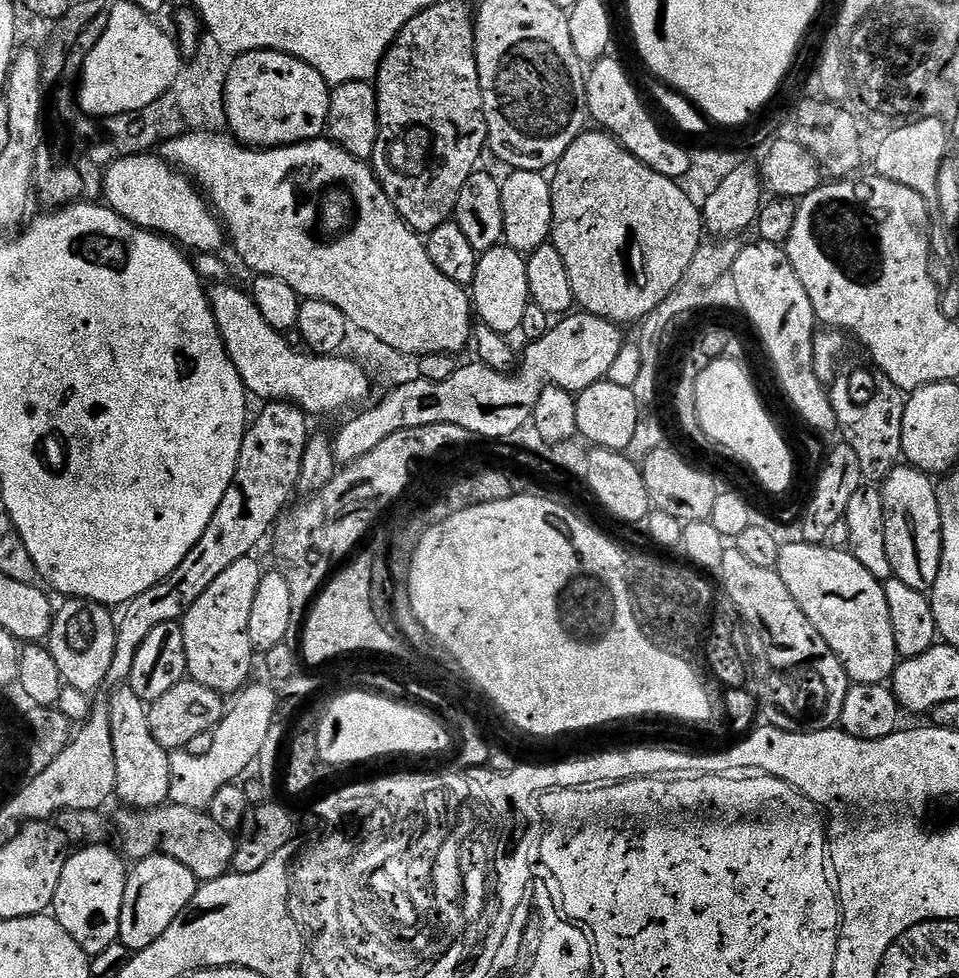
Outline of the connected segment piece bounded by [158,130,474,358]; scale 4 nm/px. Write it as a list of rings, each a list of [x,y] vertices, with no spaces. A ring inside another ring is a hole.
[[[185,130],[180,136],[159,145],[158,152],[173,168],[183,172],[200,189],[216,215],[220,217],[220,223],[223,224],[227,239],[230,241],[230,248],[232,244],[233,250],[240,255],[241,262],[252,271],[252,274],[282,278],[282,282],[294,286],[296,293],[304,300],[330,302],[338,310],[342,310],[342,314],[353,329],[360,329],[366,334],[373,335],[378,342],[385,343],[399,354],[413,352],[413,357],[419,358],[437,354],[456,354],[459,348],[464,348],[467,344],[469,347],[474,336],[474,309],[465,285],[450,282],[450,278],[446,278],[446,274],[442,274],[438,266],[430,262],[428,246],[421,233],[415,232],[398,214],[398,210],[394,210],[369,161],[354,158],[354,154],[342,150],[342,146],[338,146],[331,138],[307,140],[301,144],[287,144],[281,148],[253,148],[241,144],[235,136],[220,130]]]

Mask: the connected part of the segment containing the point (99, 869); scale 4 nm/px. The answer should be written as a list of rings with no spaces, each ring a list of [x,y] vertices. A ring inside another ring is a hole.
[[[104,844],[86,847],[77,847],[69,855],[51,911],[66,934],[70,934],[70,938],[74,938],[74,942],[78,942],[78,946],[82,946],[82,950],[93,957],[106,950],[106,946],[119,941],[122,898],[126,894],[130,868],[115,847],[107,848]]]

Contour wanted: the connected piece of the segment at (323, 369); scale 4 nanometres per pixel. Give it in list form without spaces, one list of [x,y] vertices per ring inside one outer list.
[[[228,282],[213,283],[208,300],[212,303],[212,313],[230,354],[230,362],[234,362],[234,370],[238,370],[245,389],[253,397],[261,396],[264,402],[294,404],[313,417],[323,412],[336,412],[347,404],[367,398],[368,376],[355,359],[344,354],[295,352],[288,345],[289,337],[274,330],[274,326],[262,318],[262,310],[258,310],[251,295],[245,289],[243,292],[230,285]]]

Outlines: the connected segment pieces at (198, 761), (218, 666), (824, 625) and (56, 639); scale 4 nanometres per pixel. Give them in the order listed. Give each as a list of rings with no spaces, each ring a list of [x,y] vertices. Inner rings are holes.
[[[249,683],[231,702],[230,707],[225,711],[220,724],[213,731],[214,742],[211,744],[211,751],[207,755],[194,755],[185,750],[173,751],[170,755],[170,794],[168,800],[178,806],[190,806],[201,810],[207,809],[209,802],[222,790],[222,786],[239,781],[248,771],[247,768],[257,763],[259,750],[265,744],[266,734],[269,733],[273,721],[277,719],[276,714],[276,692],[271,683],[264,684]]]
[[[255,555],[238,558],[234,566],[229,566],[223,574],[218,574],[218,578],[214,578],[214,582],[210,582],[210,586],[206,586],[206,594],[195,600],[182,617],[188,676],[202,686],[221,694],[239,693],[250,680],[248,675],[252,672],[254,655],[250,642],[250,609],[254,606],[254,593],[258,590],[258,582],[262,575],[262,567],[260,568],[256,559]]]
[[[785,543],[775,566],[782,582],[786,582],[786,590],[794,594],[794,602],[798,602],[802,614],[810,618],[814,630],[826,638],[826,646],[834,650],[853,685],[884,684],[891,681],[898,657],[894,646],[894,626],[890,626],[890,606],[886,606],[883,583],[876,580],[874,574],[870,574],[870,570],[866,570],[866,566],[862,566],[862,562],[858,562],[858,558],[854,558],[843,547],[828,548],[824,544],[799,543]]]
[[[68,598],[63,603],[61,608],[59,605],[55,609],[46,647],[58,666],[63,683],[92,694],[95,688],[105,687],[110,662],[114,658],[116,627],[112,621],[113,613],[93,600]]]

